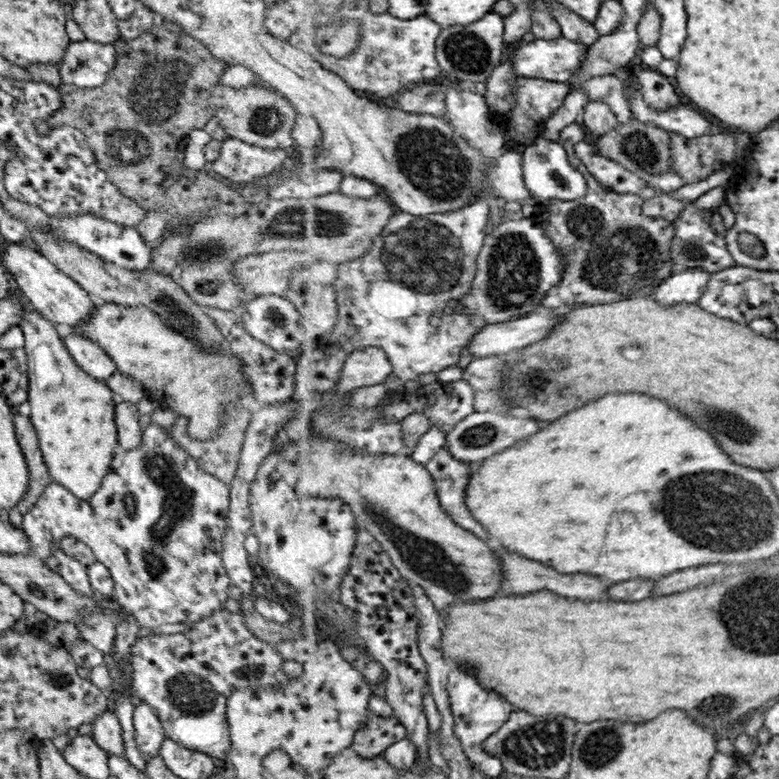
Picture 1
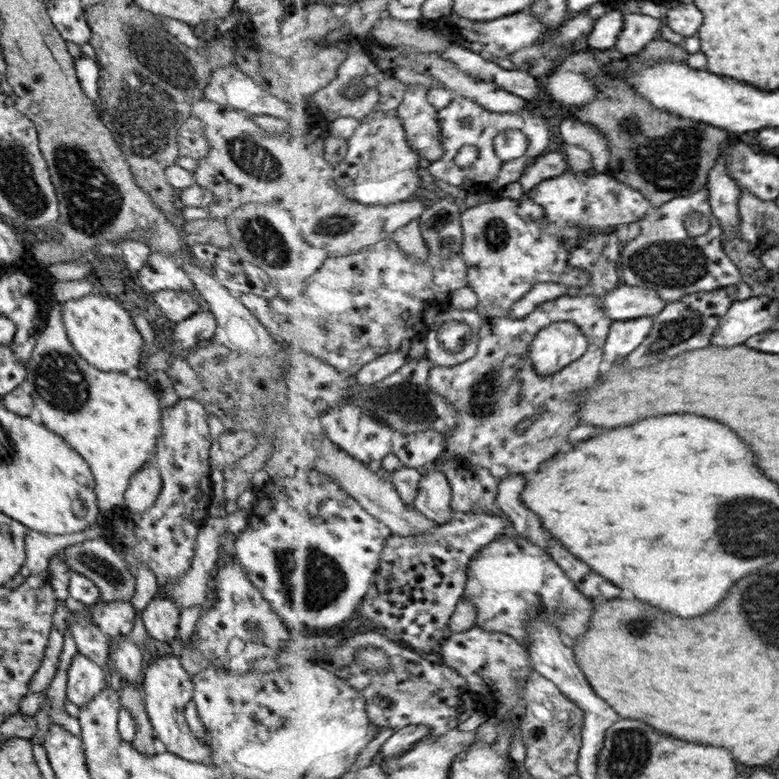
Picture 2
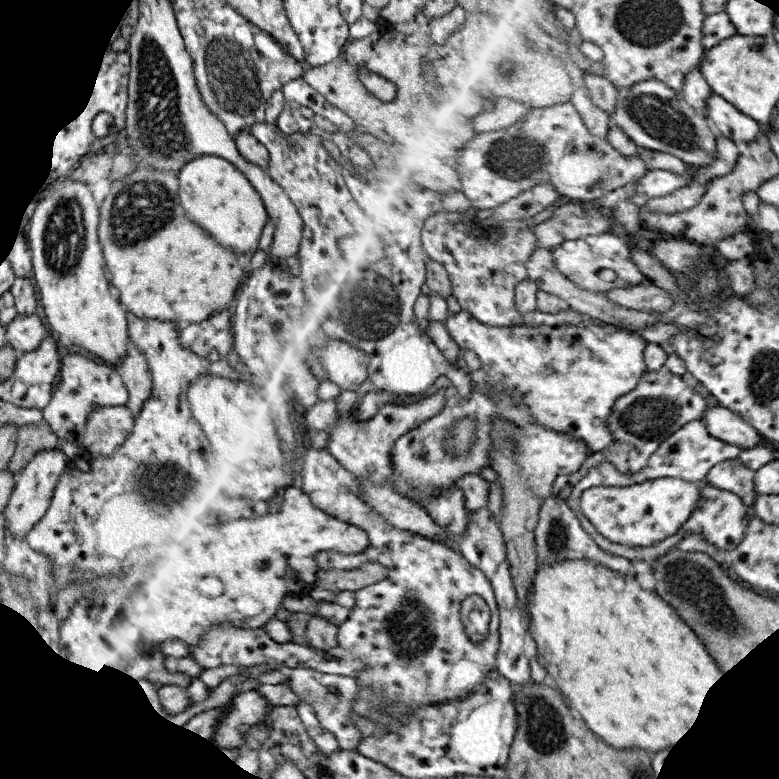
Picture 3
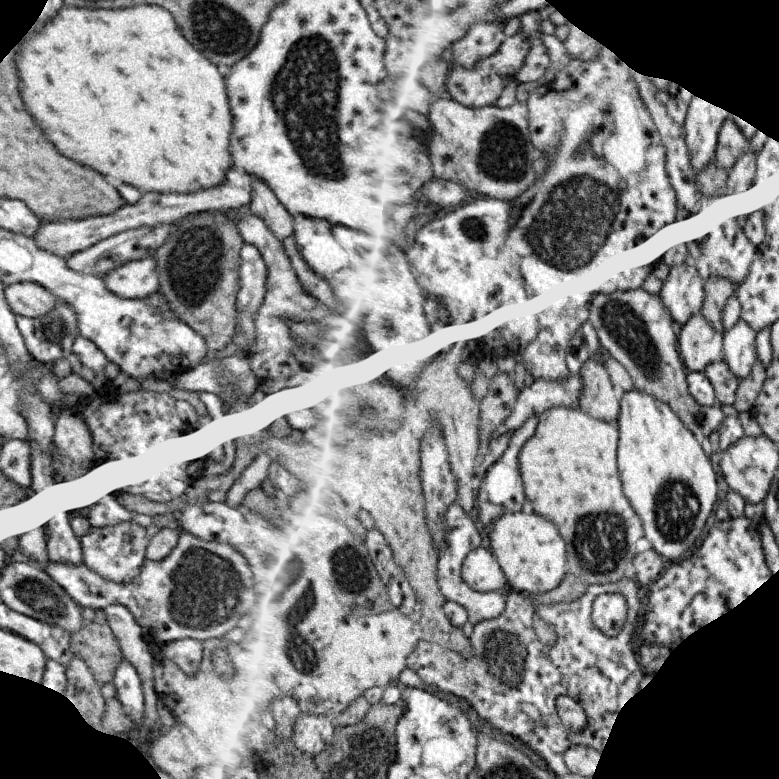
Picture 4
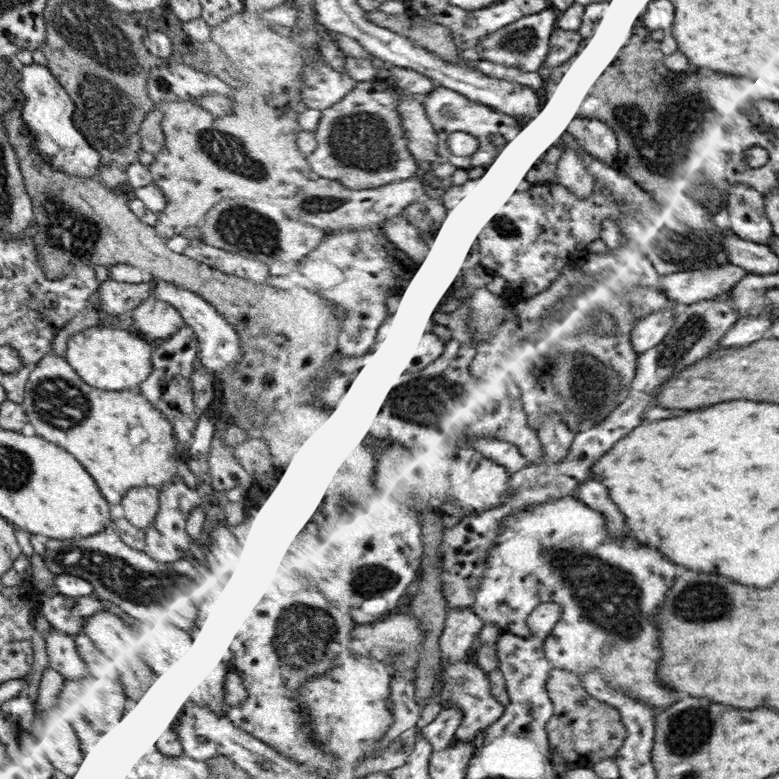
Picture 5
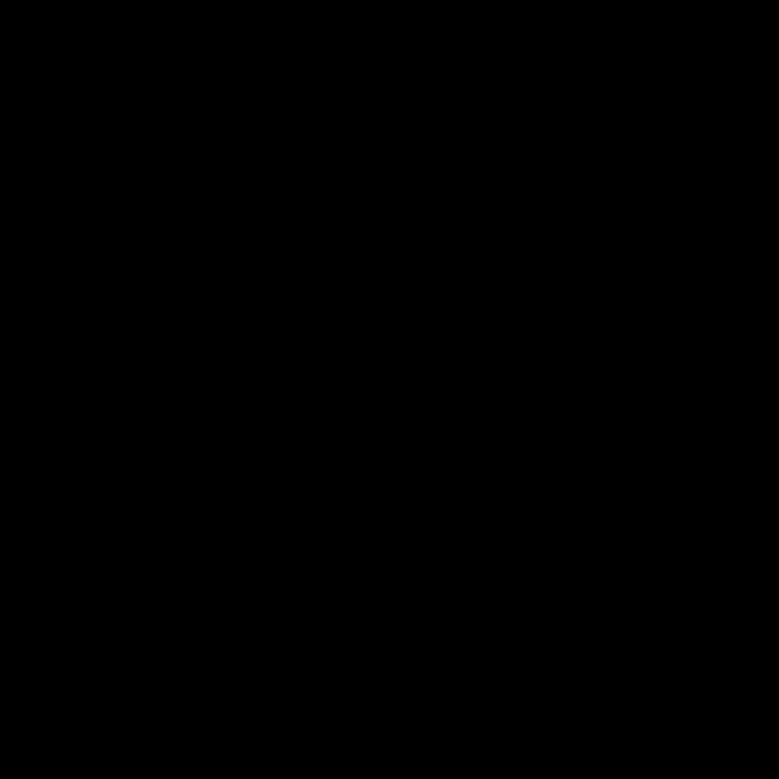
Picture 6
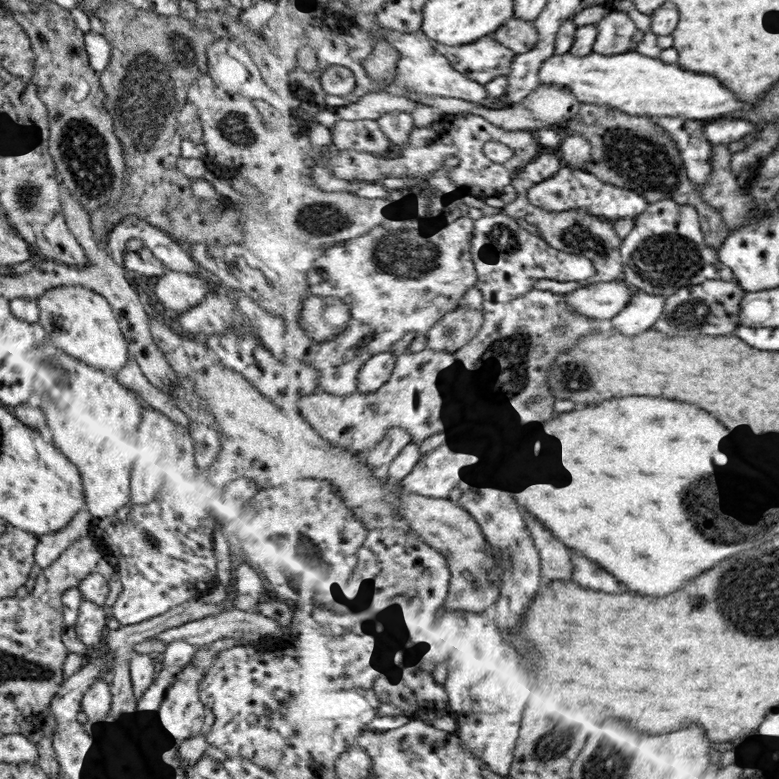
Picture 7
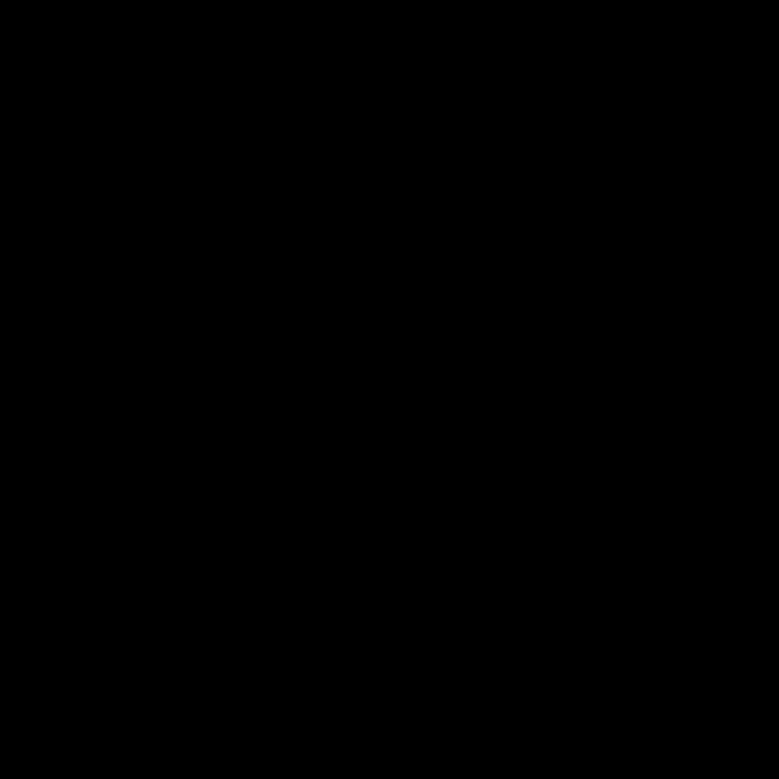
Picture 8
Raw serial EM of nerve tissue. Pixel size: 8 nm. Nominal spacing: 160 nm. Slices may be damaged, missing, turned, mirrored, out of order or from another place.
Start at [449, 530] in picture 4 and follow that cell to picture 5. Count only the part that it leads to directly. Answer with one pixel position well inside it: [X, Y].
[117, 300]

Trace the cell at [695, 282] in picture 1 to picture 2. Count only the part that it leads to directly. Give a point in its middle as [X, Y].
[624, 338]

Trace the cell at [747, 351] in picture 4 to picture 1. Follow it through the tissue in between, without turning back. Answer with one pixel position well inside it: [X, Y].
[106, 731]

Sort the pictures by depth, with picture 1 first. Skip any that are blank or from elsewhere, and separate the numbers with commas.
1, 7, 2, 5, 4, 3

